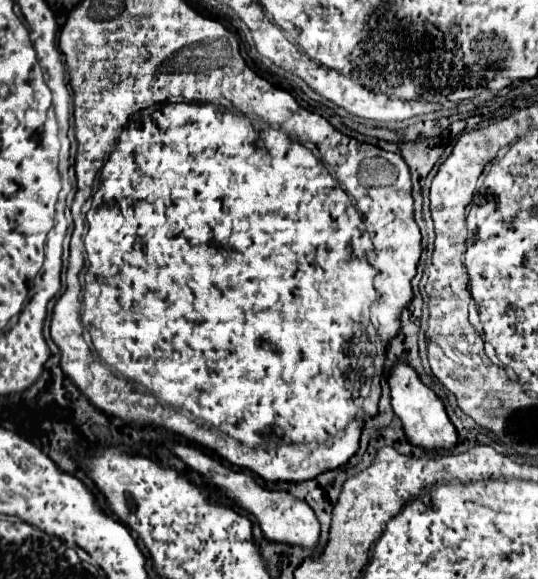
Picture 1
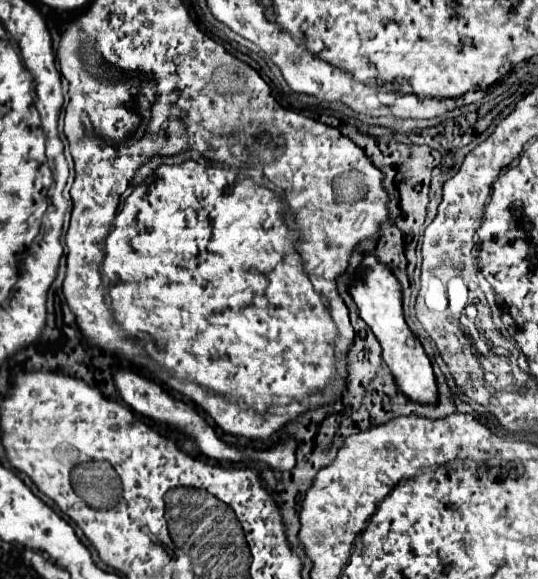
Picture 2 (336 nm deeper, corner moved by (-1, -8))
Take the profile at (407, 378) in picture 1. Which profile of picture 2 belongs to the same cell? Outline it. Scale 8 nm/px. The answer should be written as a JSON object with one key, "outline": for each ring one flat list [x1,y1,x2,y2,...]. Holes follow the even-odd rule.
{"outline":[[371,254,363,256,363,262,355,274,355,284,349,288,349,294,359,308,359,316,365,320,365,324,373,330,375,338,379,340,383,348,383,360,391,368,403,394,419,404,437,404,437,384,431,362,421,342,415,338,415,334,409,330,403,318,401,284,391,272,391,268]]}

